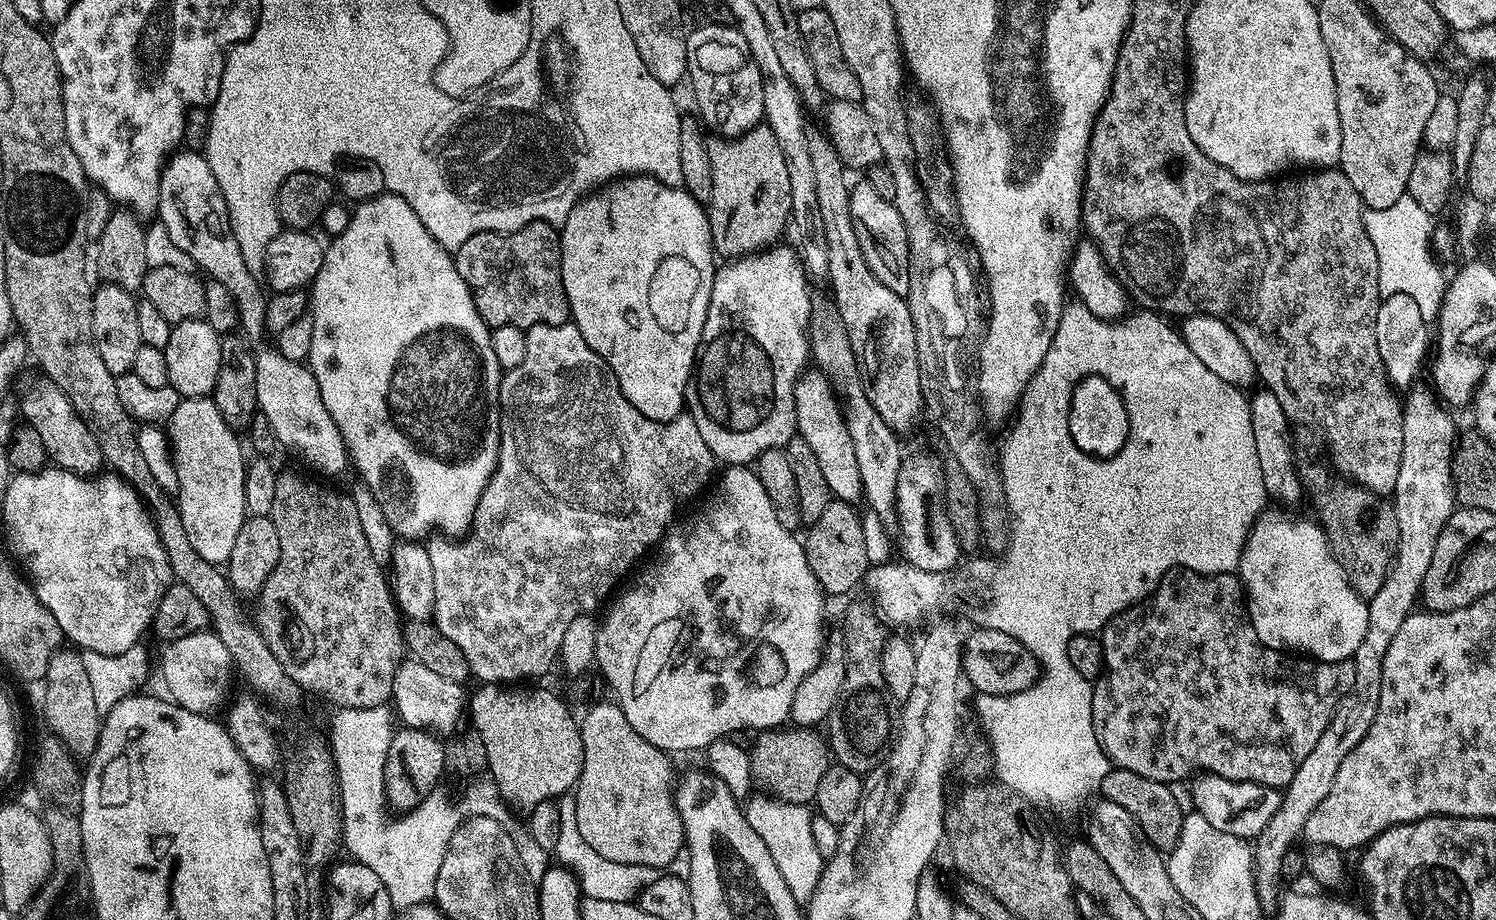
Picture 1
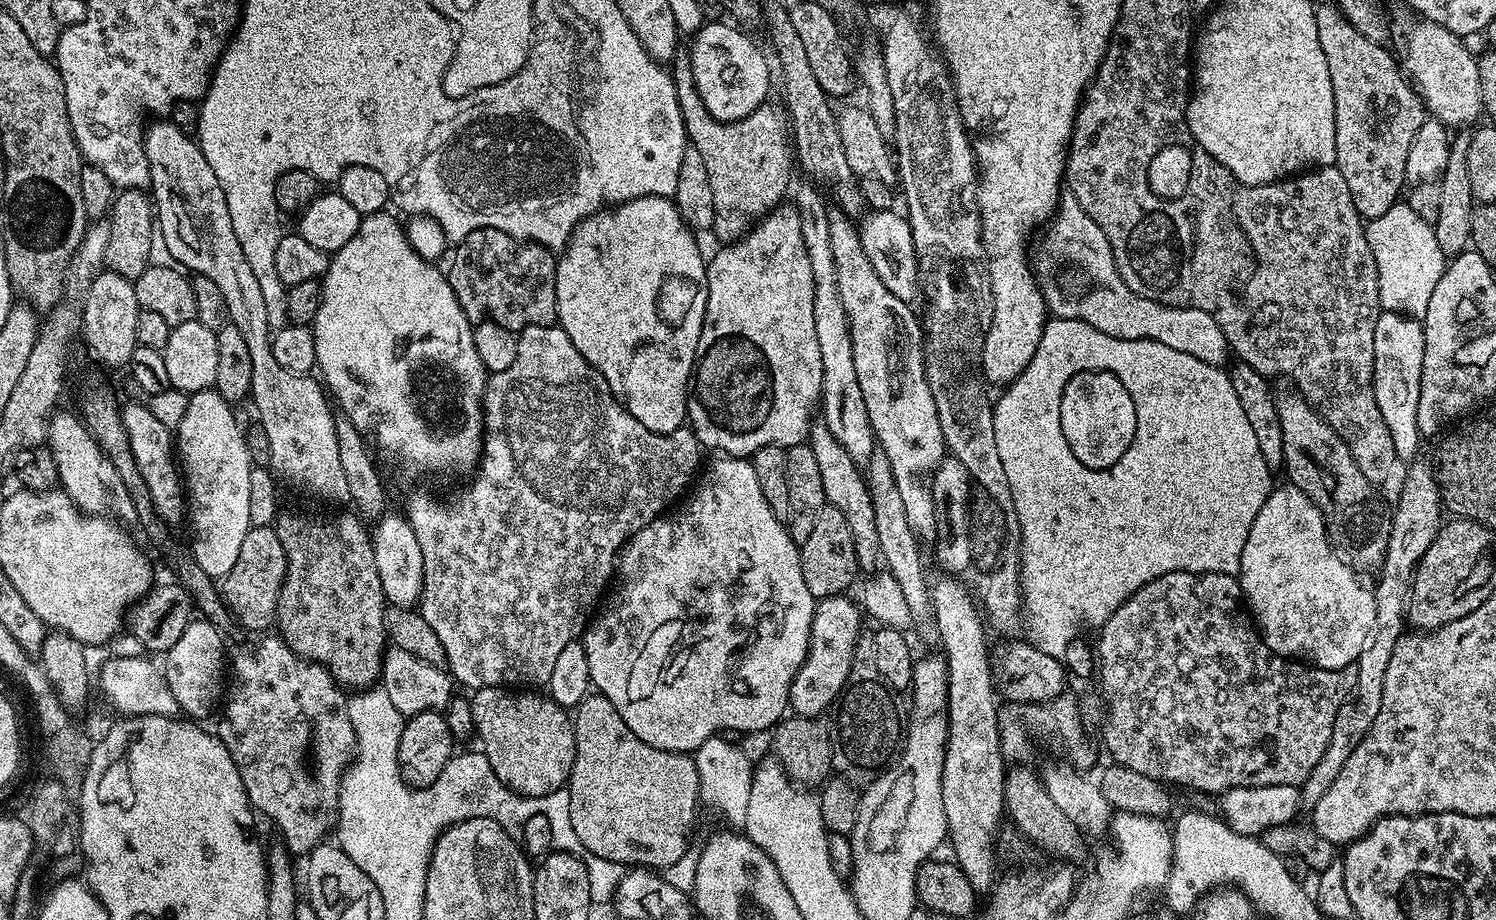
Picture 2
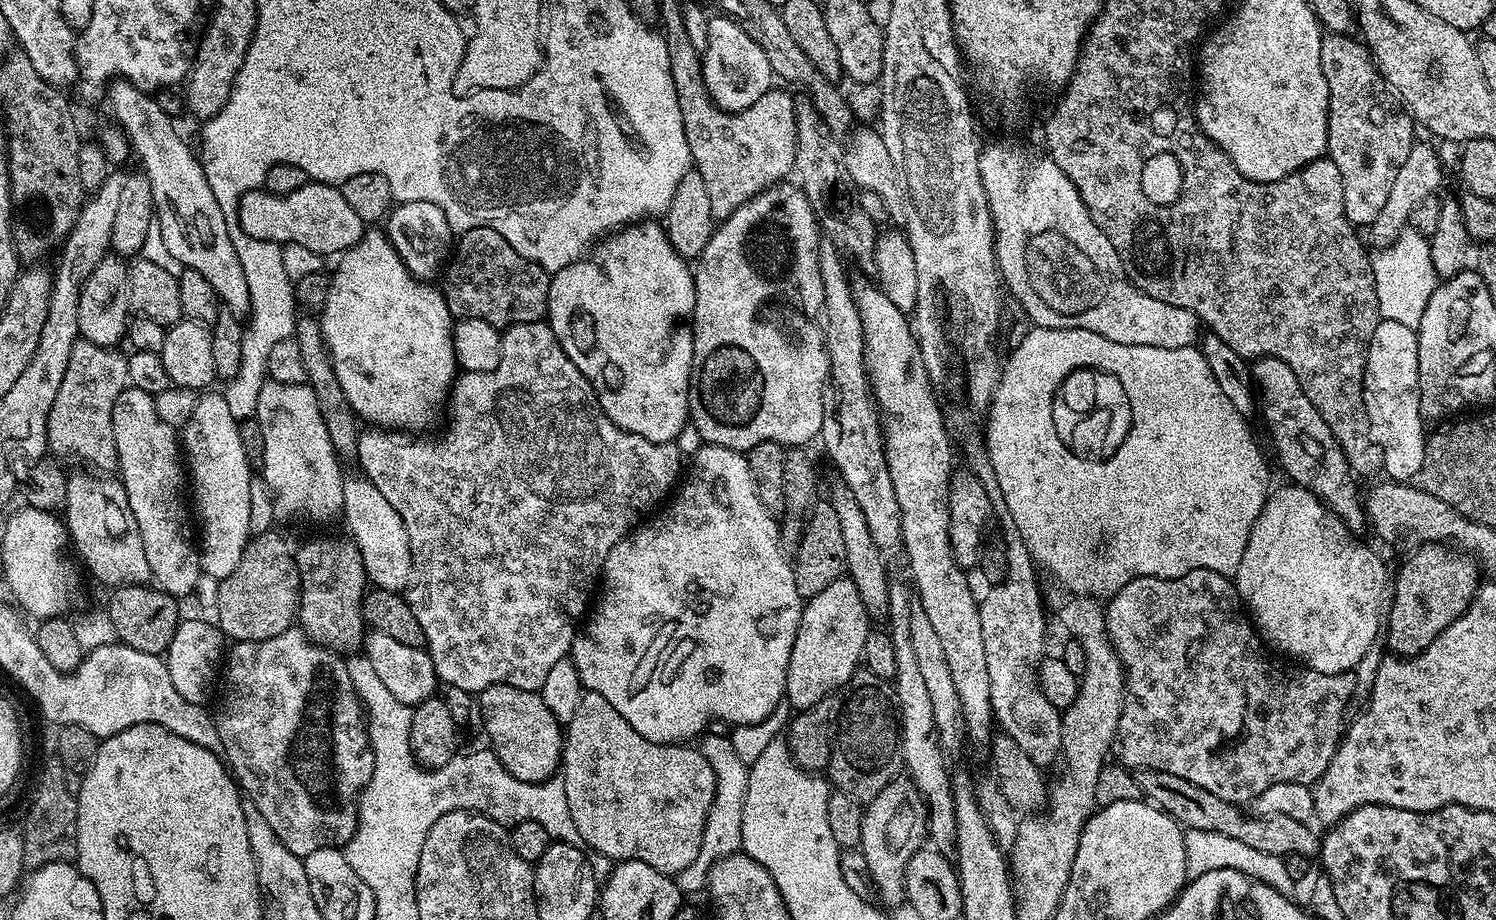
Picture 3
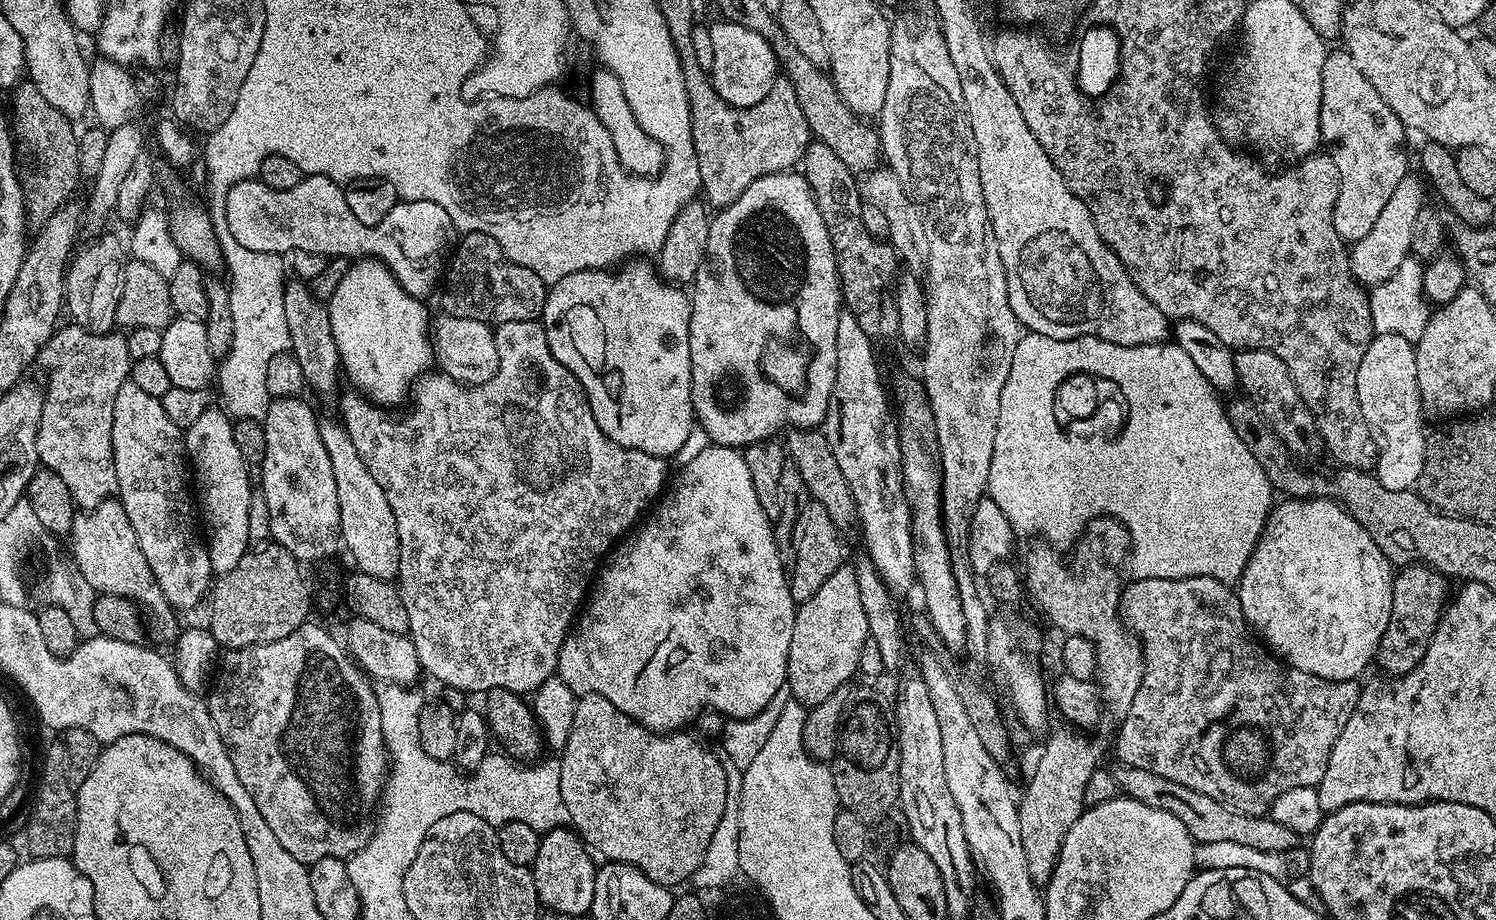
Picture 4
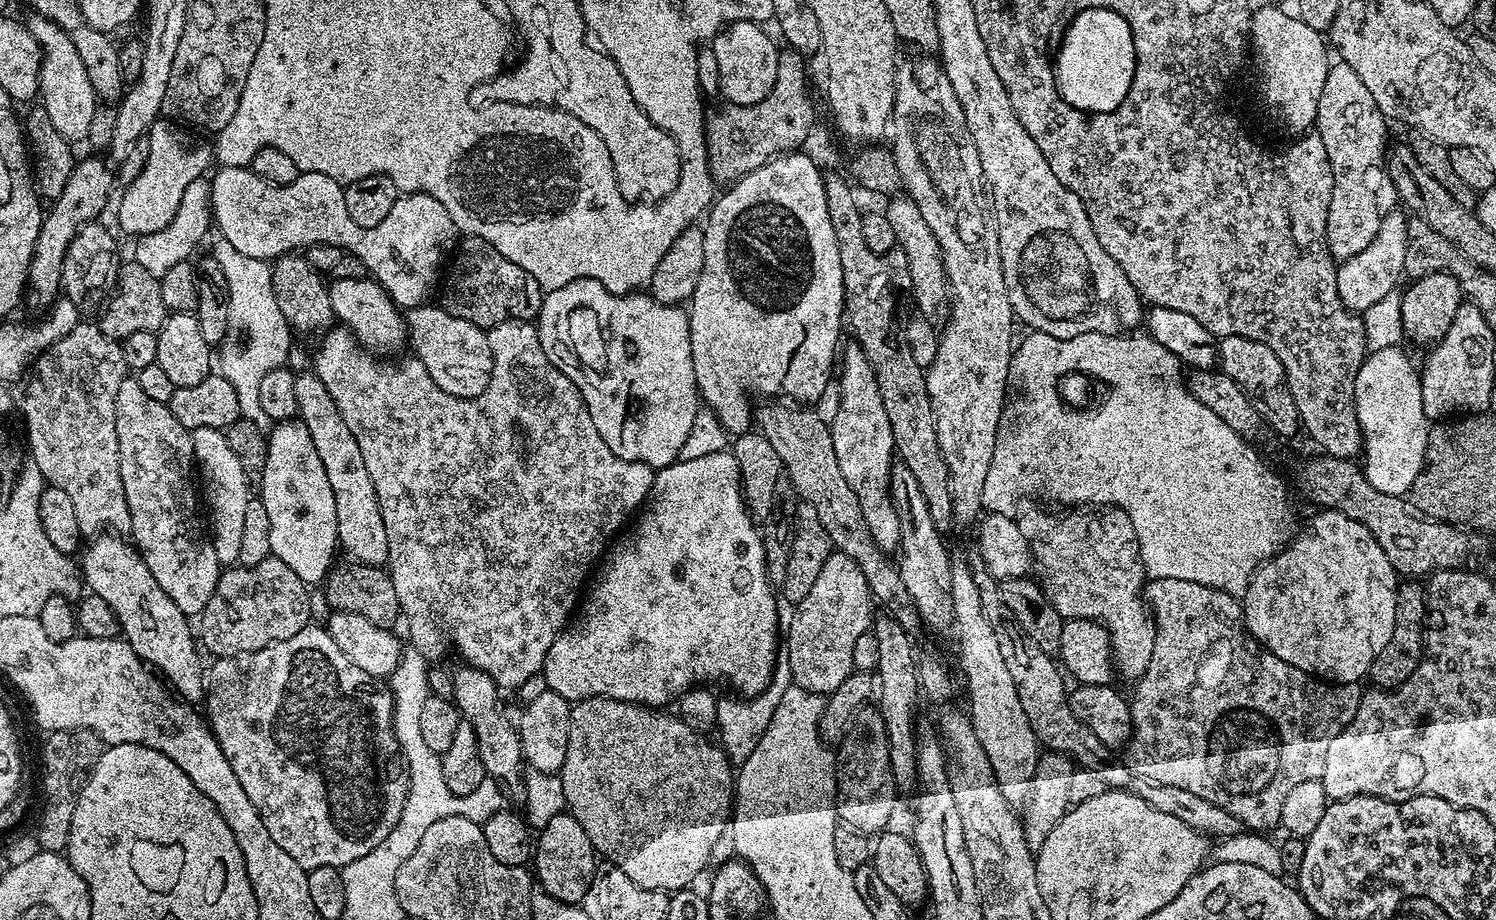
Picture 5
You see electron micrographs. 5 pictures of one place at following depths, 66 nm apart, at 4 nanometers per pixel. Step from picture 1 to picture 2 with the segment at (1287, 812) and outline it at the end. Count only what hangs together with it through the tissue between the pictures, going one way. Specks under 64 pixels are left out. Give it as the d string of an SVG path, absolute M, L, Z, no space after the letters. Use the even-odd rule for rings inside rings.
M1413 463L1404 485L1400 488L1400 509L1391 513L1392 533L1384 551L1384 563L1378 569L1380 581L1374 584L1372 597L1374 598L1374 626L1362 646L1362 654L1358 654L1358 682L1354 686L1351 696L1338 706L1338 714L1334 718L1334 726L1330 734L1330 742L1322 754L1322 758L1314 770L1306 777L1300 788L1300 798L1305 805L1311 806L1330 790L1334 778L1346 766L1346 758L1354 754L1354 746L1362 742L1362 738L1374 726L1374 718L1378 718L1378 709L1382 706L1382 686L1386 683L1386 666L1390 666L1390 658L1394 654L1394 646L1398 646L1401 636L1406 632L1408 618L1408 599L1412 589L1412 576L1416 572L1422 554L1434 542L1440 533L1442 519L1442 501L1440 499L1440 483L1434 475L1431 463Z

